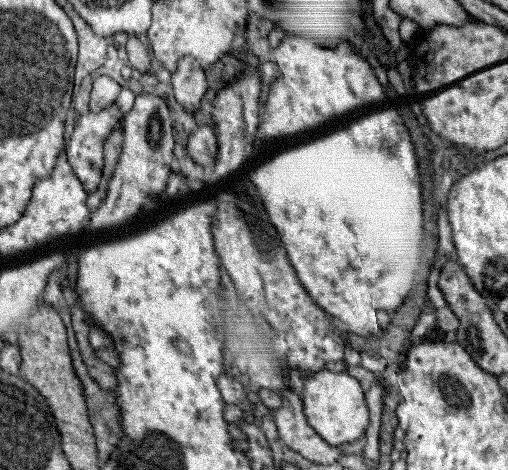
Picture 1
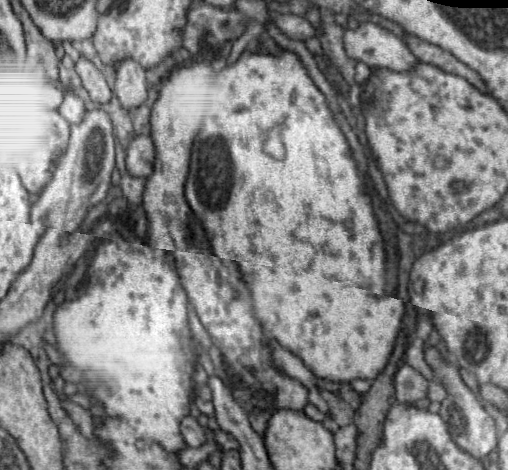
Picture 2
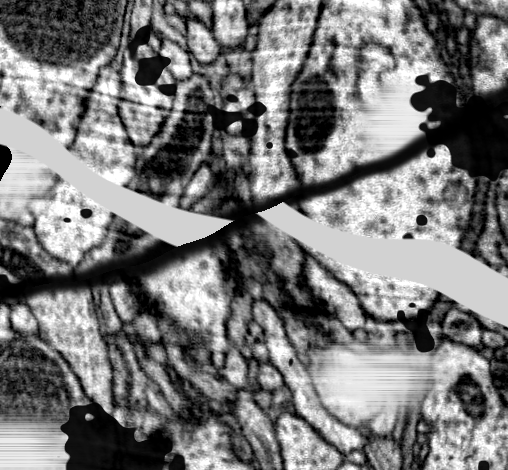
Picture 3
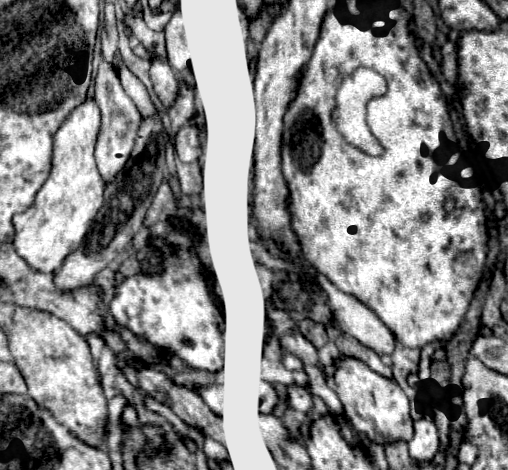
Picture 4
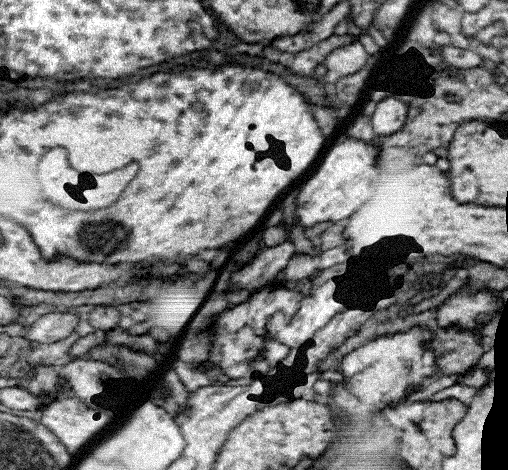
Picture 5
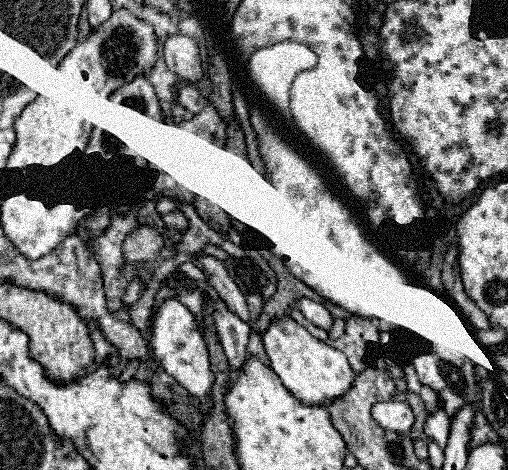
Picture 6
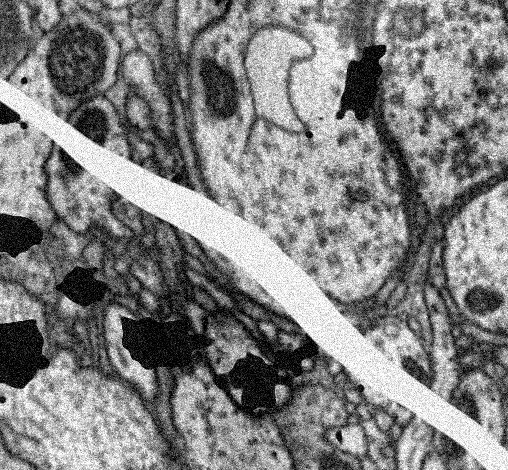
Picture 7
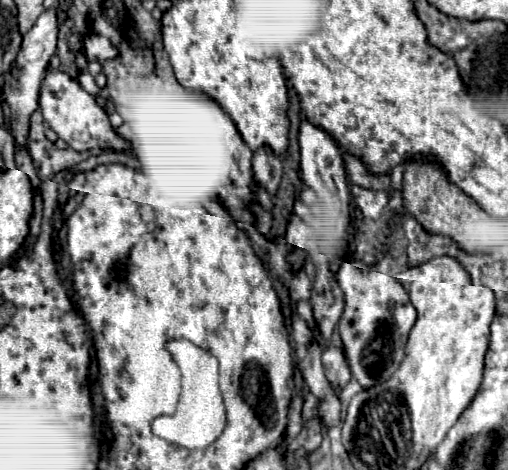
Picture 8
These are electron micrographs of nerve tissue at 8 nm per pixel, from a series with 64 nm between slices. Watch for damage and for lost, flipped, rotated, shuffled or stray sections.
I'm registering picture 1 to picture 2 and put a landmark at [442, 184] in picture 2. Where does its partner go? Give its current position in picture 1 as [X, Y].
[477, 111]

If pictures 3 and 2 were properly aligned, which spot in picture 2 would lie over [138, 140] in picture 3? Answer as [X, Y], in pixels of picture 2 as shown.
[35, 190]

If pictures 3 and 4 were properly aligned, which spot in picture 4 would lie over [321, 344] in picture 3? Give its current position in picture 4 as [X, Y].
[355, 374]

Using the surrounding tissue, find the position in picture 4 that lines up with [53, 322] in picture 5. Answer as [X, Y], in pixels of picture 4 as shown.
[174, 94]

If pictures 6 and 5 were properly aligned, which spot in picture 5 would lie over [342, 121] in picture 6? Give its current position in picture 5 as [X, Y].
[121, 128]

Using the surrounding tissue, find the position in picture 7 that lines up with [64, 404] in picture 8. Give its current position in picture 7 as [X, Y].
[402, 58]

